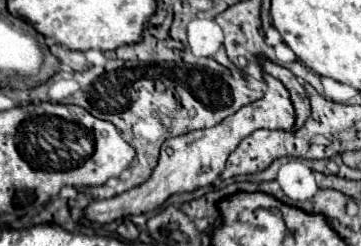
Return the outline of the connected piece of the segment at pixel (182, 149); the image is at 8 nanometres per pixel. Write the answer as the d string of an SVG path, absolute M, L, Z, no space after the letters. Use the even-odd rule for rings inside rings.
M265 74L263 80L267 84L267 90L265 90L261 100L247 104L245 108L237 110L233 116L227 116L221 124L217 124L213 128L193 130L193 132L187 132L183 136L165 140L163 146L161 146L159 164L157 164L157 168L153 170L153 174L147 182L143 182L141 186L131 188L123 194L107 198L107 200L91 200L91 204L83 210L83 216L91 222L107 224L107 222L113 222L113 220L123 218L123 216L133 216L133 214L143 214L143 212L157 210L171 194L191 192L199 186L213 184L213 180L223 172L227 156L253 130L257 130L257 128L291 130L293 124L295 124L295 110L293 110L293 104L289 100L289 92L285 90L285 86L277 78L273 78L269 74Z

